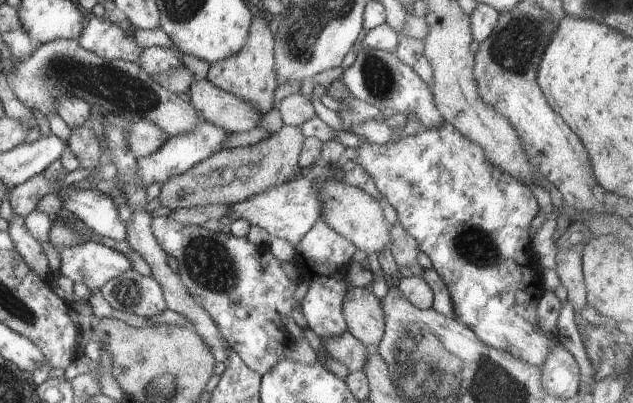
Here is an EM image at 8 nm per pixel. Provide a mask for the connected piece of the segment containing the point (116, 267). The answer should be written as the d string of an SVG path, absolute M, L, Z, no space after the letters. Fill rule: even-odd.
M85 242L77 247L69 247L69 249L61 249L59 252L59 259L61 259L61 275L75 281L75 283L83 283L89 291L91 297L89 299L92 306L93 319L91 319L92 327L95 328L97 323L104 322L109 319L113 310L109 308L108 303L101 298L99 291L101 285L108 283L111 279L129 271L132 267L131 262L127 255L115 251L103 244L95 242Z

